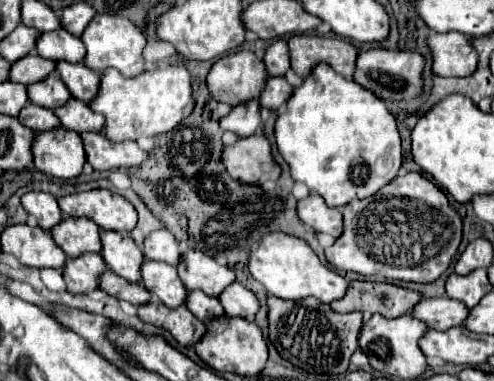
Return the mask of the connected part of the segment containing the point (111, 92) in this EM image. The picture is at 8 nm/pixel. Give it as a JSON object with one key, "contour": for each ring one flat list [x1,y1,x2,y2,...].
{"contour":[[166,66,126,78,118,70,106,68,100,78,100,90,88,106,104,116,106,124,102,132,112,142,164,134,174,128,174,124,184,120,190,114,190,108,194,108,190,74,184,66]]}

